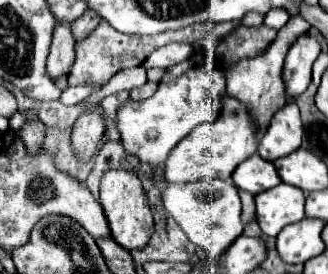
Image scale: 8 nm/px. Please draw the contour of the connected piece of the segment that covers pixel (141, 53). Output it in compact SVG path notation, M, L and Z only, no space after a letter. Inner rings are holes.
M101 20L99 26L87 38L83 38L75 44L75 62L73 62L71 72L69 72L69 84L103 86L119 70L141 66L145 62L145 58L159 46L165 46L169 42L189 42L191 44L199 36L207 36L207 34L223 36L235 24L237 22L225 22L225 24L207 22L207 24L197 24L197 26L191 26L191 28L181 28L181 30L175 30L175 32L161 32L161 34L155 34L155 36L131 36L131 34L117 32L111 24L107 24L107 20Z

